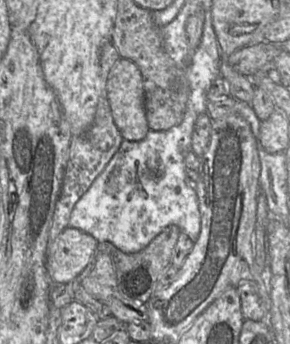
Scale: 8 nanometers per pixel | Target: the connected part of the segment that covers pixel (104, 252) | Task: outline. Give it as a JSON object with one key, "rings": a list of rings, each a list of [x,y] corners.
{"rings":[[[167,226],[143,250],[125,253],[107,241],[99,241],[91,264],[71,282],[73,299],[85,305],[99,319],[114,317],[124,323],[147,322],[146,304],[156,290],[157,282],[172,264],[172,253],[180,229]]]}

